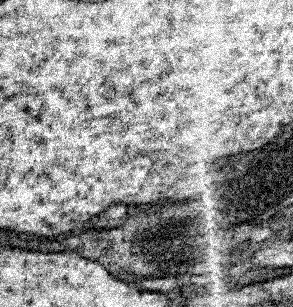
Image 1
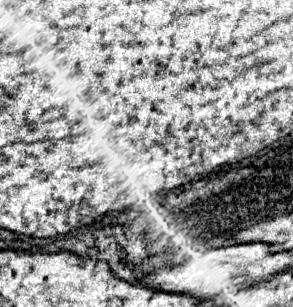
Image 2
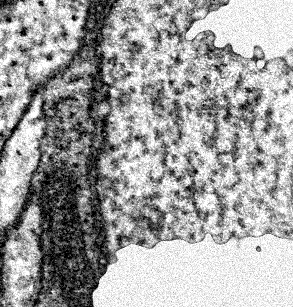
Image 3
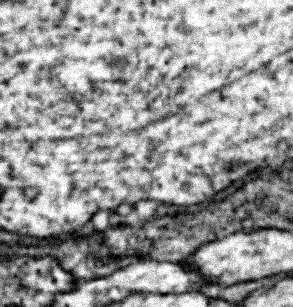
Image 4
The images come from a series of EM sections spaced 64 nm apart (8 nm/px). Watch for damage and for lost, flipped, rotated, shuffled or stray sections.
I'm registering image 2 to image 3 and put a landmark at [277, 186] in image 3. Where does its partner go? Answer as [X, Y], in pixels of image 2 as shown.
[134, 13]

